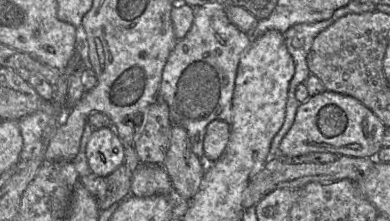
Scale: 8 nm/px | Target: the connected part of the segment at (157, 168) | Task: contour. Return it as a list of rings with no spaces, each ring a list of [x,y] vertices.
[[[140,163],[131,176],[130,195],[151,197],[172,193],[172,183],[163,165]]]

